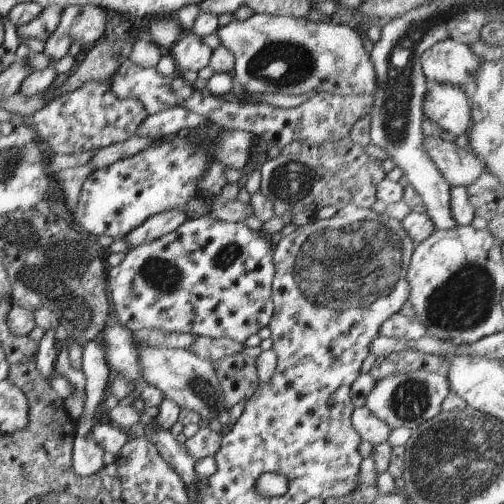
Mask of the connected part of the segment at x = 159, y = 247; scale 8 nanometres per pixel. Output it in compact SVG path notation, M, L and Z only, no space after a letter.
M209 212L185 219L179 228L153 242L128 249L120 264L107 267L106 284L112 310L119 324L131 332L157 329L194 337L223 337L243 345L251 334L268 326L273 312L270 297L274 275L272 248L273 239L249 229L244 222L220 221Z

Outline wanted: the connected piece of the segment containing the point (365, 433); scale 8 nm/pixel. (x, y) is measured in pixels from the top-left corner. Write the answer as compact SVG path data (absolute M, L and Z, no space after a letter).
M365 405L361 408L353 408L350 420L360 440L369 442L372 447L379 443L385 443L391 432L391 428L371 414Z

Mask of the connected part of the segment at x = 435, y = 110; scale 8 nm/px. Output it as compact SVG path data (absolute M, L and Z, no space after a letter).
M435 84L430 89L427 88L423 95L422 113L427 120L437 124L442 131L451 132L453 136L467 134L471 126L471 108L467 98L468 92L451 86L450 84Z

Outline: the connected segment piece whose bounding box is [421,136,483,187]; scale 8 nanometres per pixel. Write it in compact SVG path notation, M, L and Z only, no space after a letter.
M439 136L423 137L421 144L450 187L467 187L477 180L483 165L469 147L455 148Z

